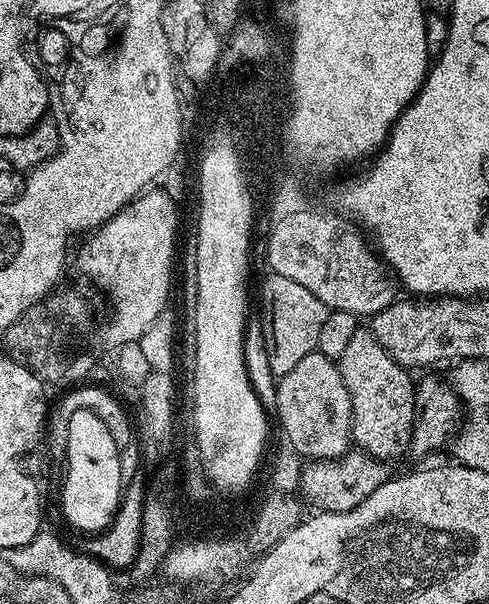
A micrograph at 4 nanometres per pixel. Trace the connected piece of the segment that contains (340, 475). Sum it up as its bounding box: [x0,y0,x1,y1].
[299,451,391,513]

